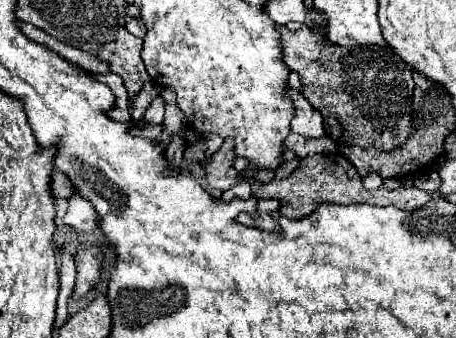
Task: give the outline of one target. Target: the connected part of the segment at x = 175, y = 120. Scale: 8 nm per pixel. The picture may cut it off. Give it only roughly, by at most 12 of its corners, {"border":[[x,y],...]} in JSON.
{"border":[[173,88],[161,96],[167,102],[165,130],[159,140],[167,146],[171,134],[181,132],[185,114],[177,106]]}

